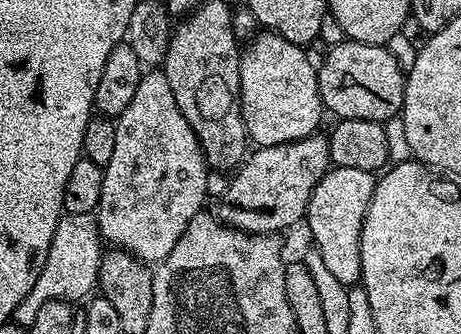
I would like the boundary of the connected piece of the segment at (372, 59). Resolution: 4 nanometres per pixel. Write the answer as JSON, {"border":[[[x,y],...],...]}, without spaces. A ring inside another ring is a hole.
{"border":[[[340,41],[317,67],[317,84],[324,110],[341,121],[383,123],[398,118],[405,96],[406,72],[385,45]]]}

